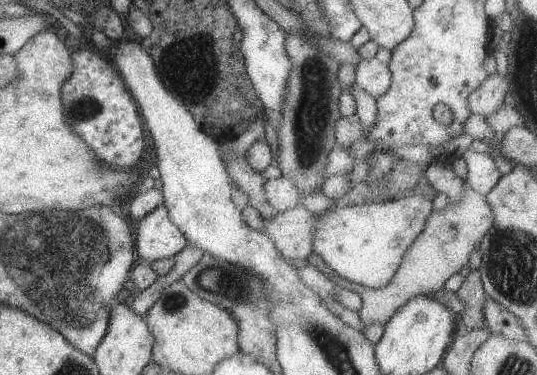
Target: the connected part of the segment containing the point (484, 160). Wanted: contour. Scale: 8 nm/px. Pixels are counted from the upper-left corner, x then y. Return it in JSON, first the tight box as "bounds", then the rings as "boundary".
{"bounds":[461,148,502,196],"boundary":[[[467,148],[461,157],[468,163],[465,185],[486,196],[502,176],[493,162],[494,157],[474,152],[471,148]]]}

